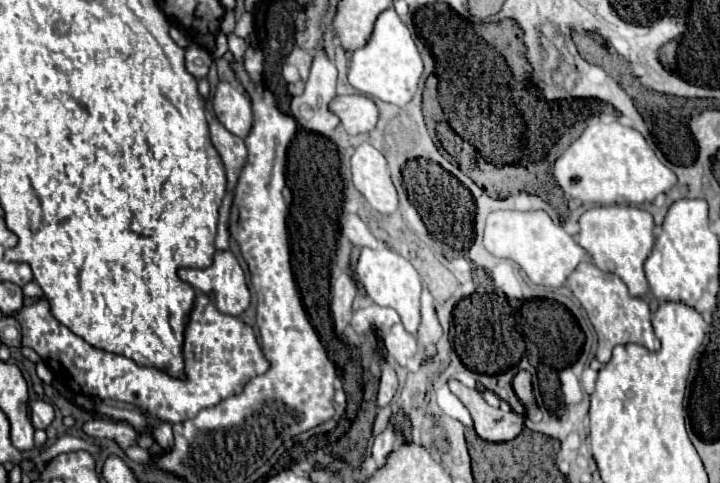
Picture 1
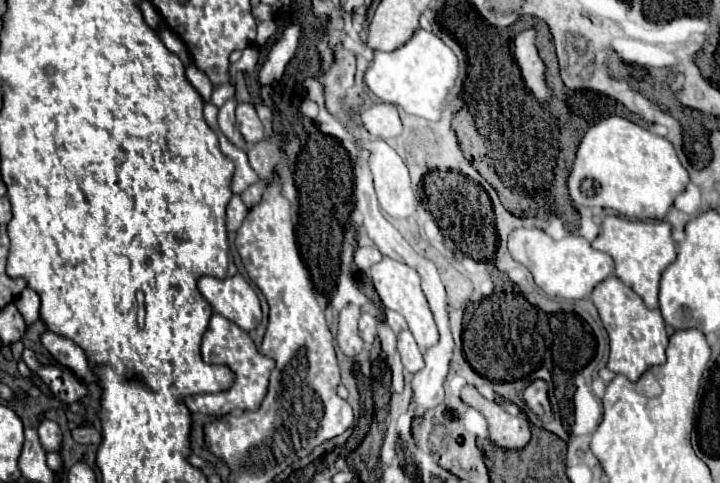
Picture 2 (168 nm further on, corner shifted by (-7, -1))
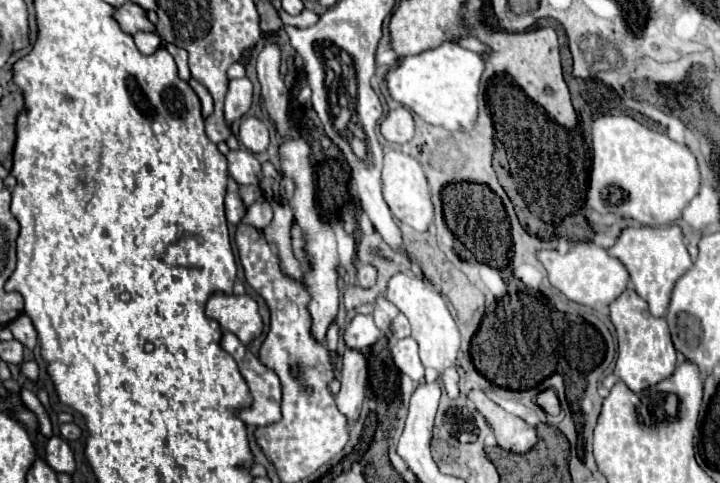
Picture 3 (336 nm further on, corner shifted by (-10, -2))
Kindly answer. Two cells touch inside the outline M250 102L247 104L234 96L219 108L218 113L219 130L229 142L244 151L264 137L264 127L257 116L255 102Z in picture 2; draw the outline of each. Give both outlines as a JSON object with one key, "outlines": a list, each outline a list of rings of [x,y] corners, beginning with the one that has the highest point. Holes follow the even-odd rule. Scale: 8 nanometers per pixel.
{"outlines":[[[[234,96],[230,98],[230,100],[228,99],[221,108],[219,108],[218,125],[219,130],[227,137],[229,142],[232,142],[237,148],[246,151],[249,145],[238,130],[236,121],[236,106],[238,101],[239,98]]],[[[239,99],[236,106],[237,127],[249,146],[260,142],[264,137],[264,127],[257,116],[255,102],[250,102],[252,103],[247,104],[247,102]]]]}

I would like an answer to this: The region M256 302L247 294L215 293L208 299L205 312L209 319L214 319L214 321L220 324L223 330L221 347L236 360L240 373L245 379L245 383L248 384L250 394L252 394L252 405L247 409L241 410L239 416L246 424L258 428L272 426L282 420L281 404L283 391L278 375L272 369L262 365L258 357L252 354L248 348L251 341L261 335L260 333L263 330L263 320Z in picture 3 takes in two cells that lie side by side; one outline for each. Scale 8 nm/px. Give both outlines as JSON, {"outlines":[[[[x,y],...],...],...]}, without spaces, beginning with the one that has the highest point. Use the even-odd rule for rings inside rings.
{"outlines":[[[[215,293],[208,299],[205,312],[209,319],[220,324],[223,332],[236,335],[240,343],[248,347],[263,330],[263,320],[256,302],[247,294]]],[[[228,331],[223,332],[221,347],[236,360],[240,373],[245,379],[245,383],[248,384],[250,394],[252,394],[252,405],[247,409],[241,410],[239,416],[246,424],[257,428],[272,426],[279,423],[279,421],[282,420],[281,404],[283,391],[281,389],[281,380],[279,380],[278,375],[276,375],[272,369],[268,369],[268,367],[262,365],[258,357],[252,354],[247,346],[240,343],[236,335]]]]}

